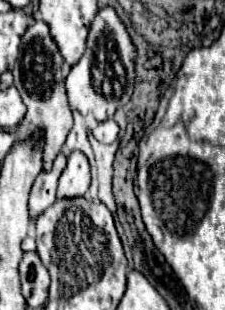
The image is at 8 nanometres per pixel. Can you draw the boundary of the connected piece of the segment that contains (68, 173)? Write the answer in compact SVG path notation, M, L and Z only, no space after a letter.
M73 152L67 156L67 166L59 178L57 198L61 196L85 196L89 188L89 162L81 152Z

